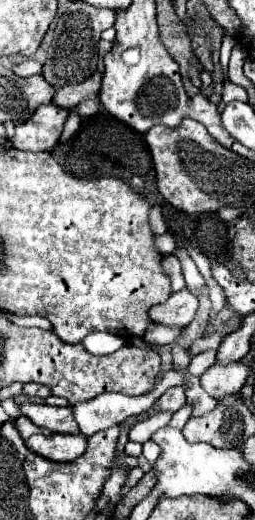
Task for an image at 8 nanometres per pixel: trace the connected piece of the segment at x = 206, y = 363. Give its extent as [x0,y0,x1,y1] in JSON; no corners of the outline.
[187,349,216,377]

